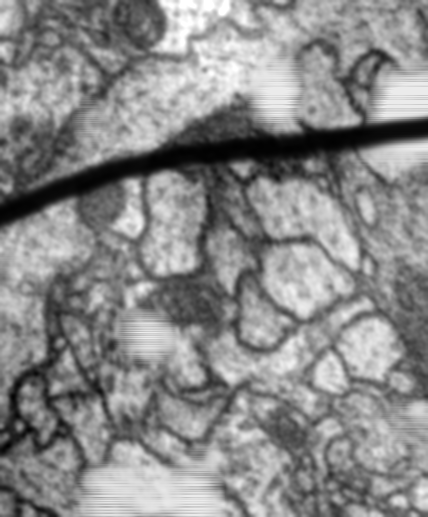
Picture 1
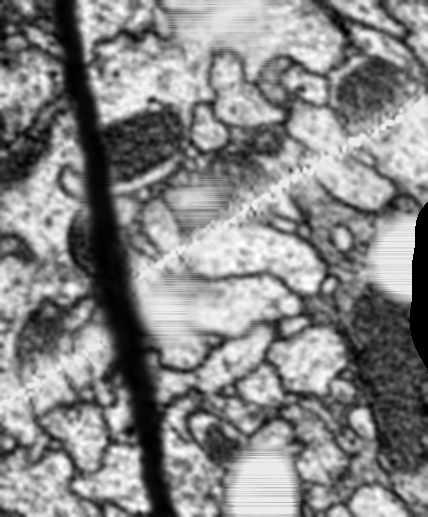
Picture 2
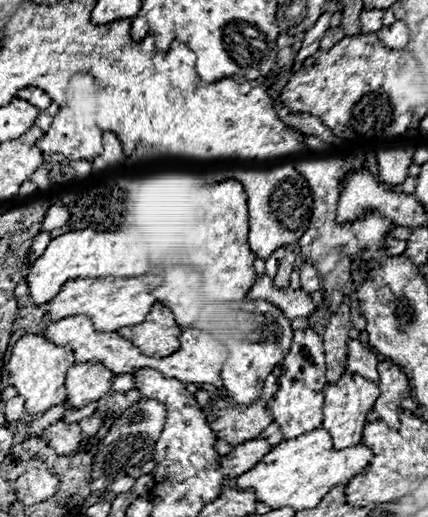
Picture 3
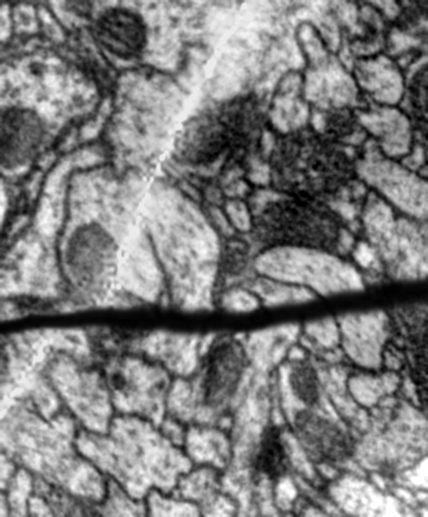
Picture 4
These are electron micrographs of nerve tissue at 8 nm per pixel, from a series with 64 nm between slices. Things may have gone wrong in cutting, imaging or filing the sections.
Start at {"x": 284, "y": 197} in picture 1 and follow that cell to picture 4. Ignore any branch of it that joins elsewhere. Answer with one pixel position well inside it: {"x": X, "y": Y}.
{"x": 339, "y": 285}

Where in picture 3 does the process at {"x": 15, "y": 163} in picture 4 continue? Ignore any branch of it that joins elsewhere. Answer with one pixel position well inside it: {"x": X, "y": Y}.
{"x": 371, "y": 98}

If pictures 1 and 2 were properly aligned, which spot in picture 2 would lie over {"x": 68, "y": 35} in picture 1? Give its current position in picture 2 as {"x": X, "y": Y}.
{"x": 35, "y": 38}

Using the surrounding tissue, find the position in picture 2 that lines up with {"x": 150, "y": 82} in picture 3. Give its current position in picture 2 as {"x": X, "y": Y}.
{"x": 151, "y": 69}

